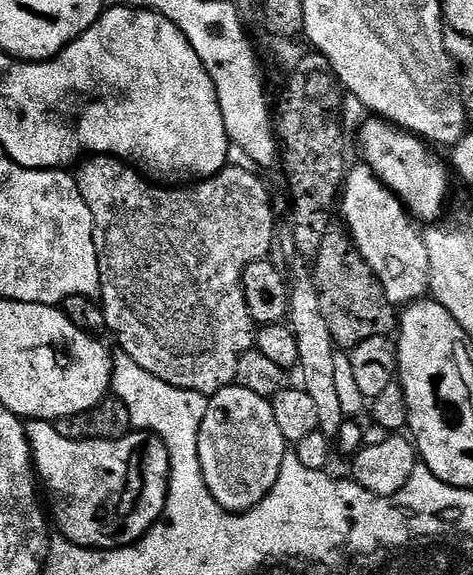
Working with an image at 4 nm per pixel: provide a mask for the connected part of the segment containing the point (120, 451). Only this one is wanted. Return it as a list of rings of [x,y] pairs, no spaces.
[[[30,421],[28,439],[34,468],[42,484],[54,489],[62,529],[74,537],[77,545],[84,545],[88,549],[113,549],[121,546],[124,538],[118,533],[133,531],[133,523],[126,520],[133,515],[138,505],[138,496],[142,493],[141,443],[129,435],[104,441],[87,441],[65,432],[62,434],[58,428],[52,421]]]

